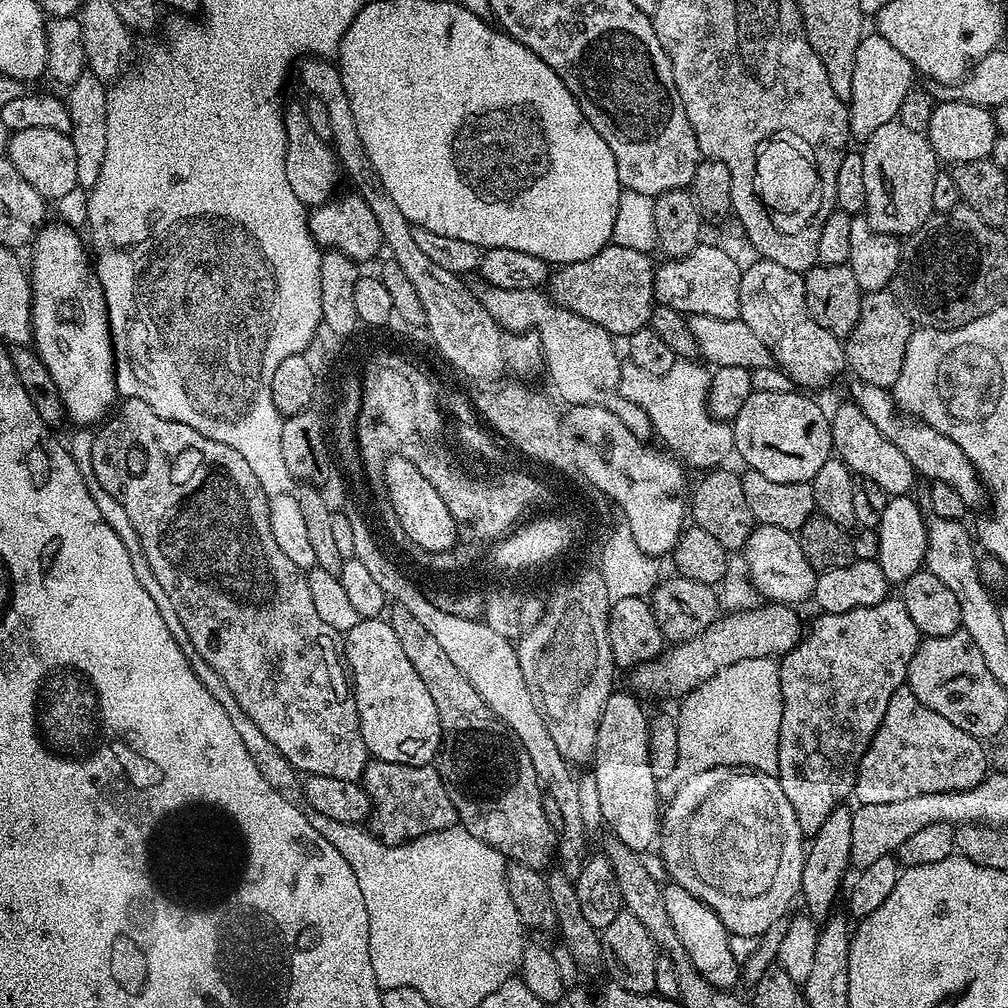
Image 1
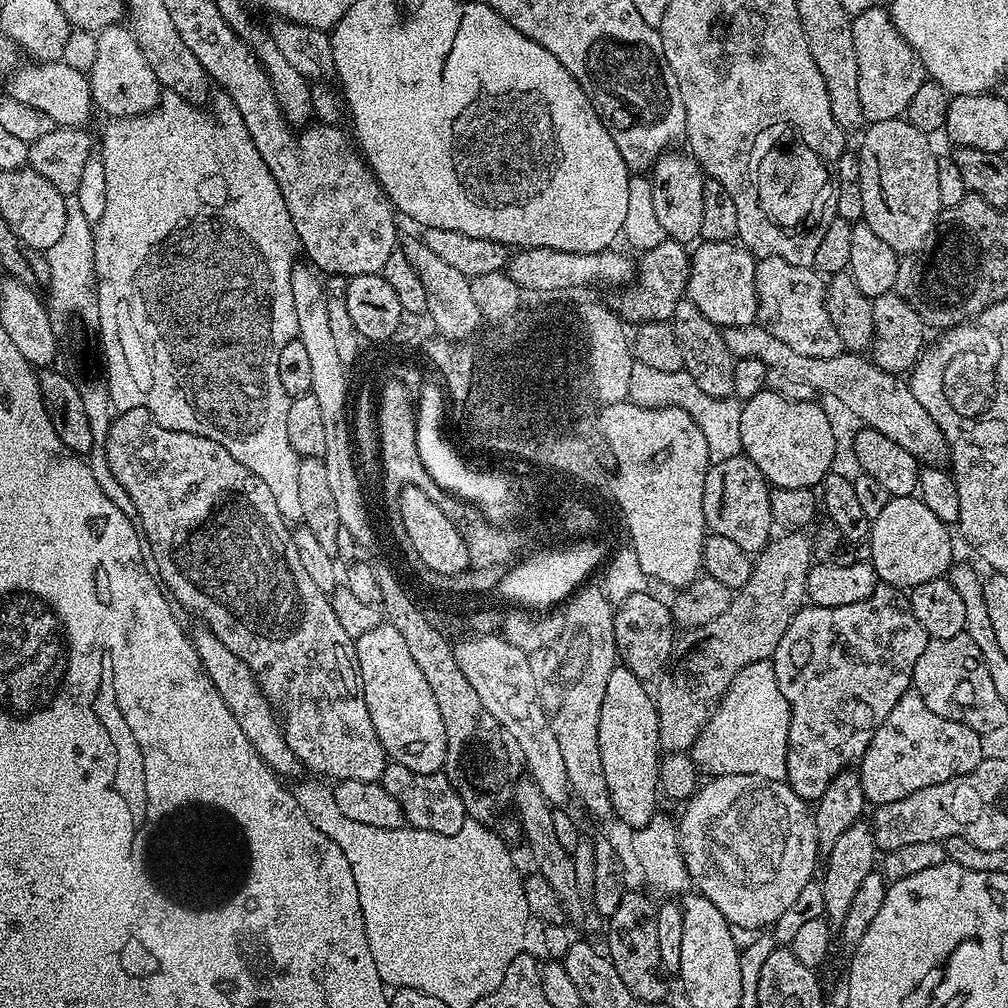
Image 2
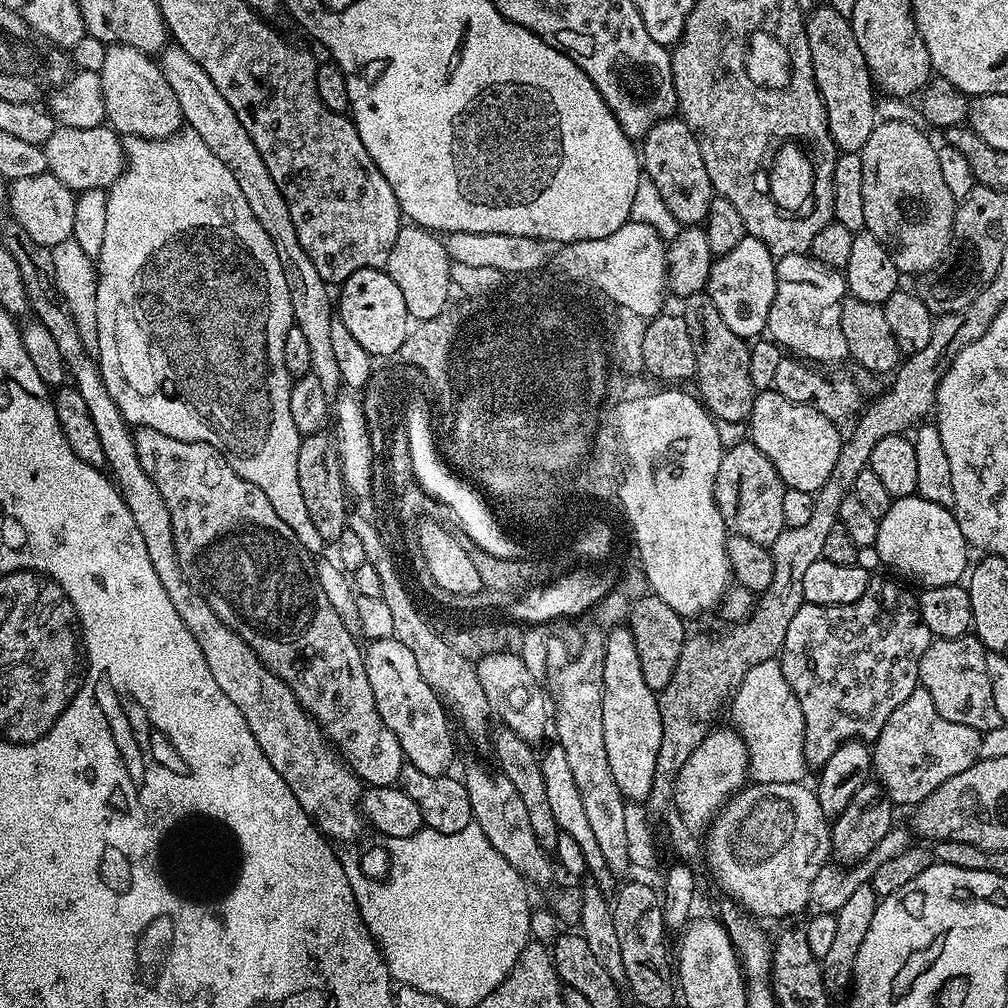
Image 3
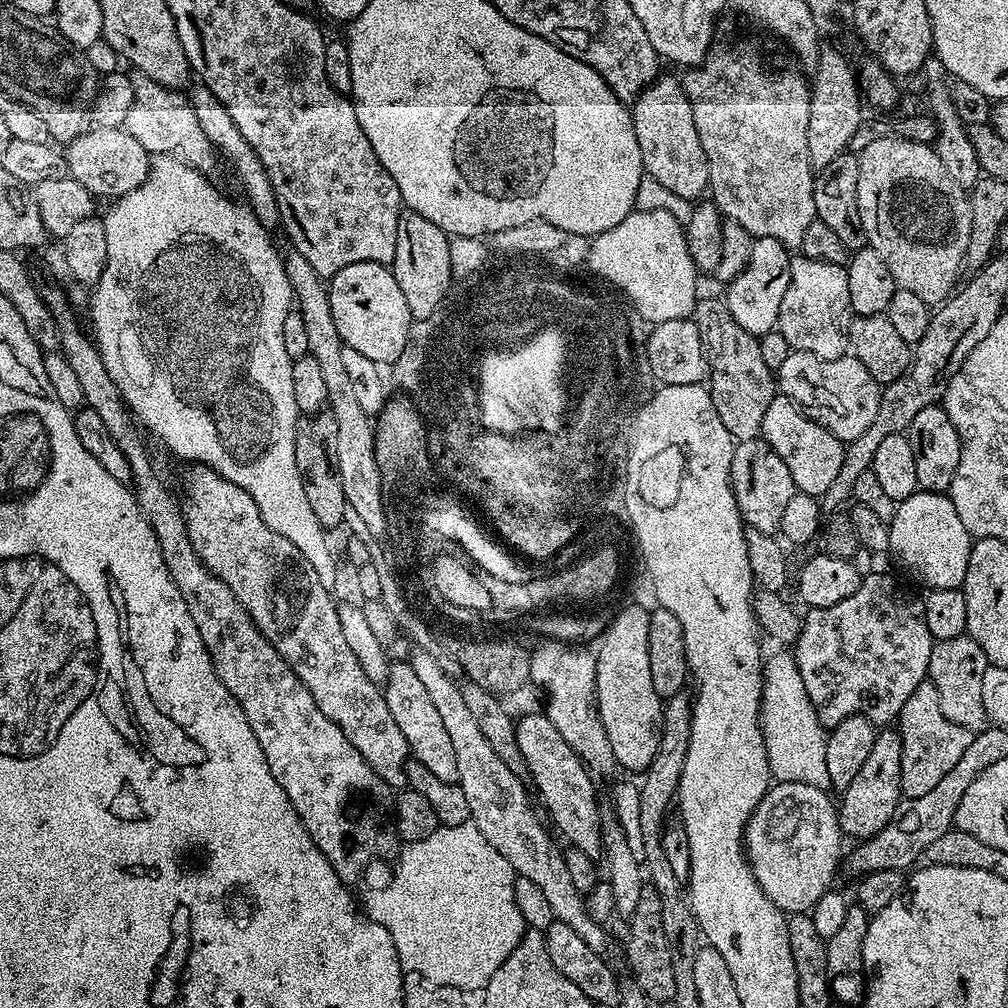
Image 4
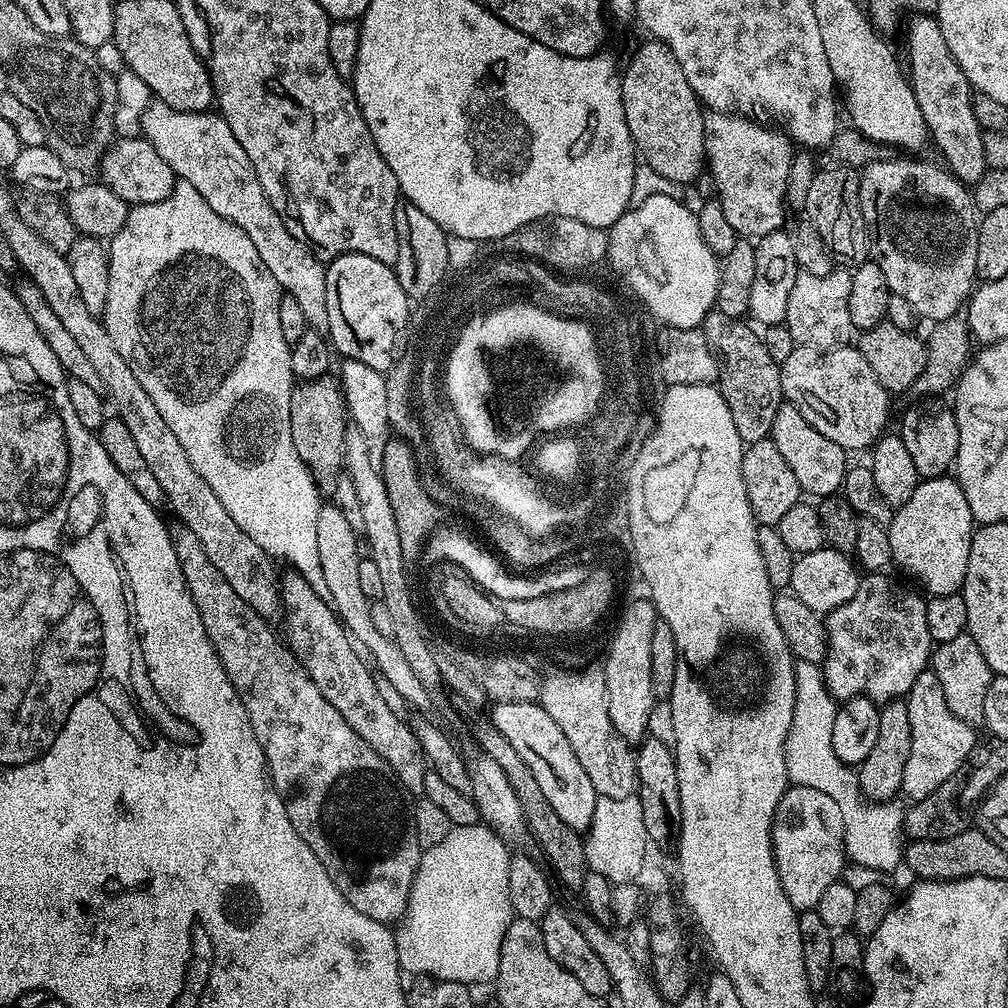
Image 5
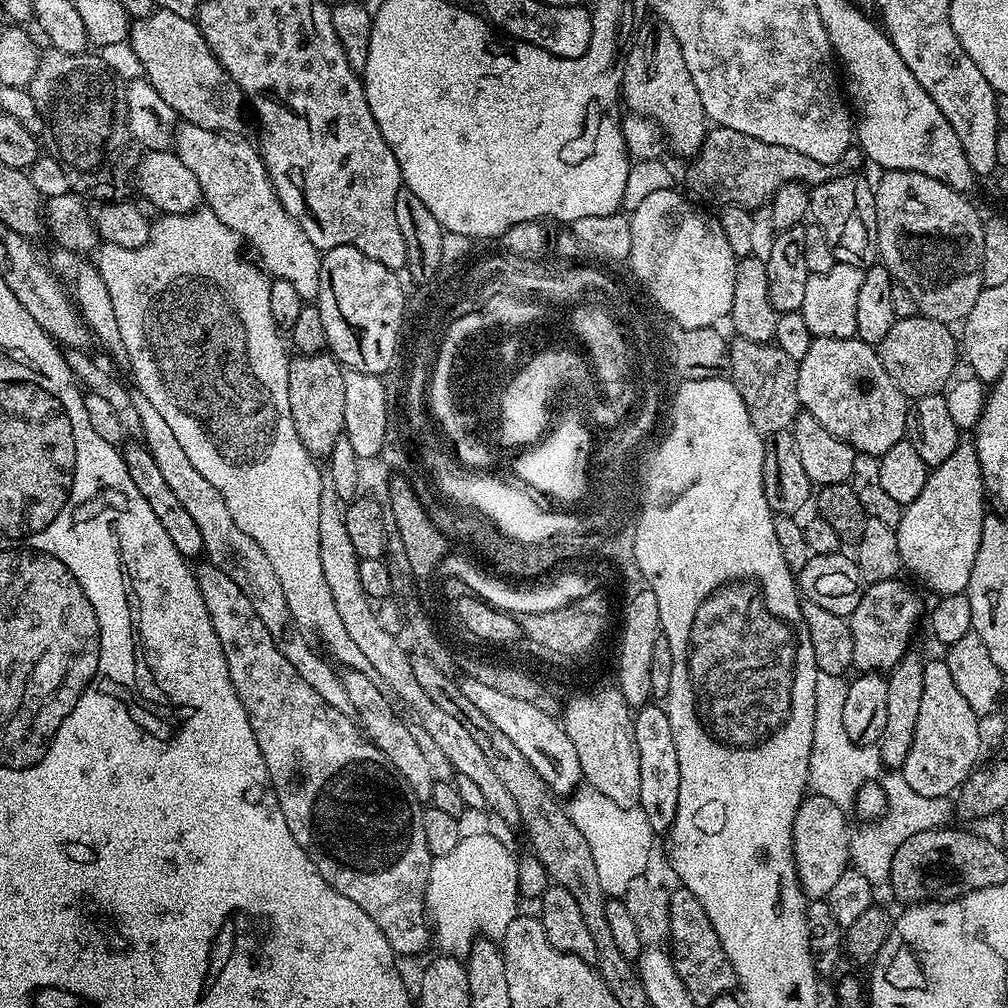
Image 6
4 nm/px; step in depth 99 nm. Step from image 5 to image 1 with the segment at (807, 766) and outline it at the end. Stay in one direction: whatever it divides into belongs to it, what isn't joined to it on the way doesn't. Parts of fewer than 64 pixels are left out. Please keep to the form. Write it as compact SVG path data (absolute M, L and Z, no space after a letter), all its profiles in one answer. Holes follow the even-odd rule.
M771 656L744 658L726 670L718 670L702 686L683 697L680 717L674 720L678 742L678 762L666 778L656 781L661 798L672 793L702 770L718 766L755 768L775 776L778 770L778 726L782 726L780 665Z

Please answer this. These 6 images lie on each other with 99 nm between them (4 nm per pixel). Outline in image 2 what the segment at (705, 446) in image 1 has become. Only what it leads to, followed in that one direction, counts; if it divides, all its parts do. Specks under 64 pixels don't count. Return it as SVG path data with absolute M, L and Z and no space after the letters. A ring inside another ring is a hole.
M635 361L630 374L629 401L643 408L680 408L686 409L695 424L706 437L708 458L712 464L717 464L741 455L741 410L742 406L734 398L716 399L703 393L694 378L684 369L664 371L652 369L645 363Z

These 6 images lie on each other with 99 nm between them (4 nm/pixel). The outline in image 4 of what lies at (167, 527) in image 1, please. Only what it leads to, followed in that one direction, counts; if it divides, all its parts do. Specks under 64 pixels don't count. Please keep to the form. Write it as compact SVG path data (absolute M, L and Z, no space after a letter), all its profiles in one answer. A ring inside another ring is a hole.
M193 463L188 467L184 472L182 507L194 554L230 586L254 626L282 654L306 690L314 694L318 710L354 742L354 750L370 762L374 774L386 781L389 788L403 789L408 783L408 743L390 715L381 685L366 678L345 641L337 601L332 601L323 578L316 573L317 565L307 560L290 538L282 538L282 534L266 526L254 498L242 486L234 486L205 464Z

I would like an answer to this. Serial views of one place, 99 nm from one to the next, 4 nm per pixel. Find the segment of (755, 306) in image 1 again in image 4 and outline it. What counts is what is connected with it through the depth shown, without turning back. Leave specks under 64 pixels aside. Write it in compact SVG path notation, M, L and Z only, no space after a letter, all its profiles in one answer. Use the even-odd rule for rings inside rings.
M803 254L793 255L790 283L782 297L782 310L778 310L776 328L793 352L814 354L823 360L838 358L846 352L846 332L842 321L845 319L844 312L849 311L849 298L848 269L845 265L818 262Z

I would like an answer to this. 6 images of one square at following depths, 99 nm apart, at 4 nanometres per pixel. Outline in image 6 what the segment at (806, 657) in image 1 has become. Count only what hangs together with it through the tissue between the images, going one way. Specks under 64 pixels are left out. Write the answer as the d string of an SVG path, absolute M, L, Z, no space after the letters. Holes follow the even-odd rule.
M897 578L867 585L858 606L851 616L847 617L850 634L854 640L853 669L860 672L883 673L885 670L895 668L896 663L910 651L911 644L908 643L911 642L912 635L916 632L916 619L920 616L920 596L910 585L903 584L902 581L903 579Z

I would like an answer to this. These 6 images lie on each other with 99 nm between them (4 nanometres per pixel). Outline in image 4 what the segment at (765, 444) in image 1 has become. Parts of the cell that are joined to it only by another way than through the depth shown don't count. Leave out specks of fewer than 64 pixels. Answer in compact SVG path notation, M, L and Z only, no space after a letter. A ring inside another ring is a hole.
M777 394L770 406L766 406L760 436L774 450L774 454L786 462L786 470L790 470L790 478L794 478L797 492L823 498L826 490L830 490L830 482L838 478L838 470L842 470L845 450L842 441L833 432L811 420L799 406L784 396Z

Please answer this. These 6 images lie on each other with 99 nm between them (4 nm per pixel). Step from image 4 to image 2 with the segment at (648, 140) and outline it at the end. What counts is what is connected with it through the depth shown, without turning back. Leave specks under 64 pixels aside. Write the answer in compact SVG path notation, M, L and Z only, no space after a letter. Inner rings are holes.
M669 150L656 161L650 170L650 179L654 194L654 210L665 237L688 246L701 239L702 190L706 177L704 169L694 157L687 151L676 151Z

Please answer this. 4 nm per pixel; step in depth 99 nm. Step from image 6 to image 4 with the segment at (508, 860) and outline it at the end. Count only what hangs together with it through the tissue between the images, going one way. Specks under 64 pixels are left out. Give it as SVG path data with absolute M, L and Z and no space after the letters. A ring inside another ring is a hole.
M471 822L453 828L441 826L430 838L405 843L399 849L396 862L392 885L366 893L364 904L362 900L363 911L378 922L378 926L390 930L394 950L398 950L405 973L417 972L422 978L430 978L430 982L454 986L465 994L479 993L490 978L494 978L494 970L510 958L510 950L518 946L526 931L522 913L514 902L514 882L518 877L510 862L482 838L482 830Z

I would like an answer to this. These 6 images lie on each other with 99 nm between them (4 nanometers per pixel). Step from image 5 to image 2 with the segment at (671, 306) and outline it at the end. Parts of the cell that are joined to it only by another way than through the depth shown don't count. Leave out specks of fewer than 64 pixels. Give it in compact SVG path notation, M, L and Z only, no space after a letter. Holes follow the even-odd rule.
M522 248L509 255L506 276L518 286L539 294L568 292L571 288L588 288L591 284L604 284L607 280L612 284L624 286L633 279L634 260L627 256L629 255L627 251L624 251L625 253L616 251L574 254L566 250L549 248Z

